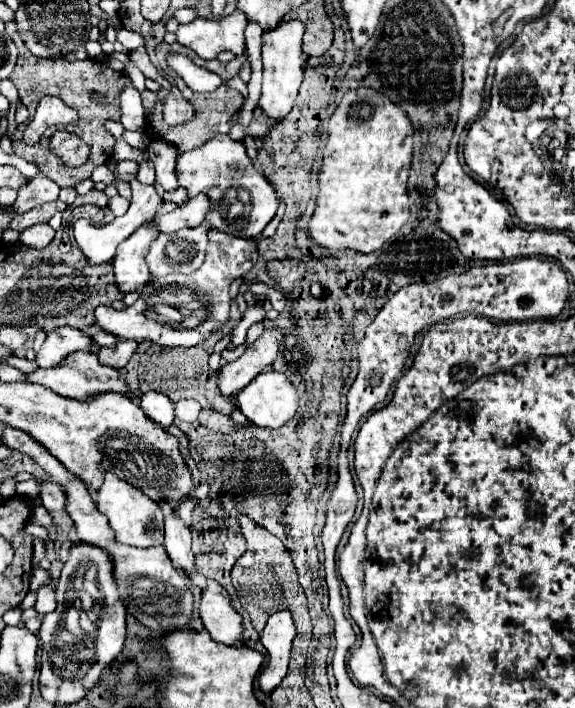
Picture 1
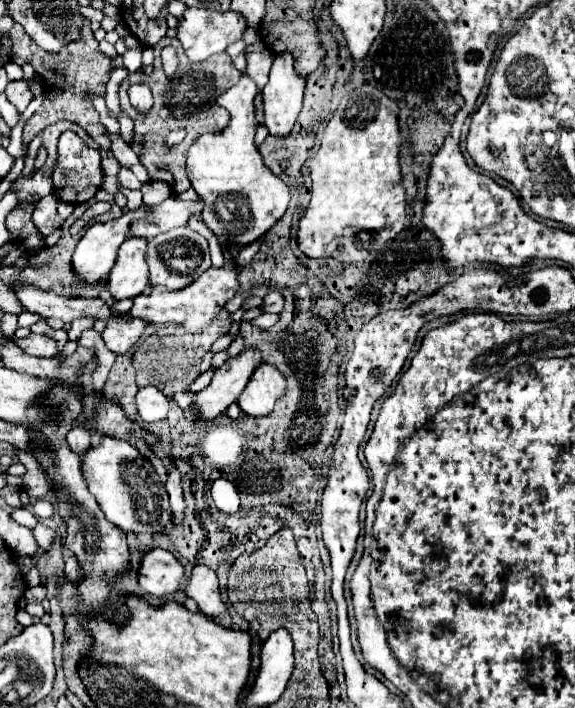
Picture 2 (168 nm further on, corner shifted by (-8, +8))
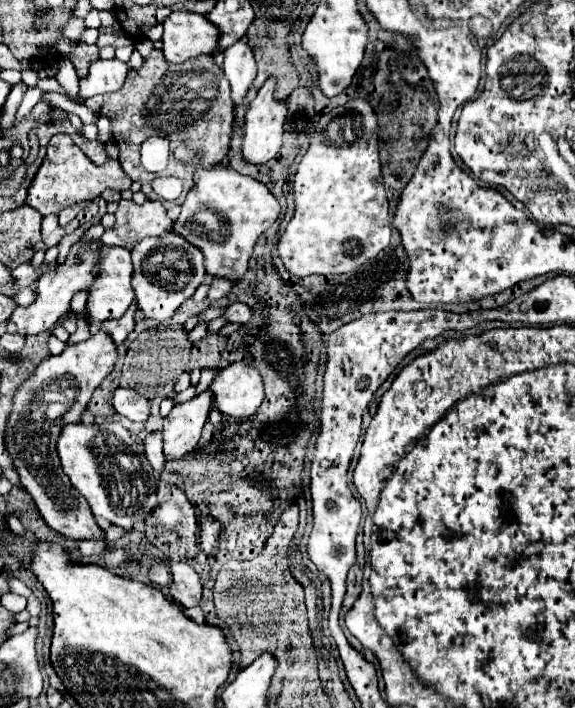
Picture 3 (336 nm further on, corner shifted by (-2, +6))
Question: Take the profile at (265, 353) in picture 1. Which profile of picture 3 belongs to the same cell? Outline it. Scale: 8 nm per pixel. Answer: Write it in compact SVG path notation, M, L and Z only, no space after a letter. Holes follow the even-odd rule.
M210 390L172 408L172 412L164 418L166 460L178 460L196 448L210 408L212 408Z

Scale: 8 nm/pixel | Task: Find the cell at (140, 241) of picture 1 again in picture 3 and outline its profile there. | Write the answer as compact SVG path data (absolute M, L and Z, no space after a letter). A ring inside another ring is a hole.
M102 246L100 248L100 268L96 272L94 284L88 288L88 304L84 310L86 320L92 322L104 322L112 320L124 314L124 310L134 302L134 290L130 284L132 278L132 260L130 260L130 250L126 248L112 248L112 246Z

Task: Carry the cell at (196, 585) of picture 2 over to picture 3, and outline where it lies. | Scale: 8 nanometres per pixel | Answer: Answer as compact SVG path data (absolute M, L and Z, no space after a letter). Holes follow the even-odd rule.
M174 562L170 566L172 582L170 582L170 596L176 604L184 608L194 608L202 602L202 580L194 572L192 566L184 562Z

